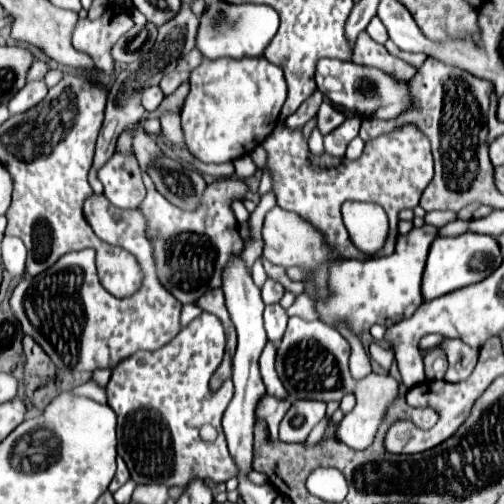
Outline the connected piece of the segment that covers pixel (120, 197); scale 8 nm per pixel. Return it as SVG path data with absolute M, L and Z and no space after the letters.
M114 153L110 161L98 171L104 185L104 197L120 209L134 209L146 197L146 187L140 177L140 167L134 155Z

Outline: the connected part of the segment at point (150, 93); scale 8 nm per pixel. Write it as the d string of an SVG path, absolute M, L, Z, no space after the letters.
M148 87L142 95L142 105L146 111L156 111L158 105L162 103L162 99L164 99L164 95L162 95L160 87Z

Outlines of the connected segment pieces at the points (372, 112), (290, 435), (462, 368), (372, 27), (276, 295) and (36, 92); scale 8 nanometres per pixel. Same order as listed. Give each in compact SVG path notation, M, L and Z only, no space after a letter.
M322 59L316 67L316 85L318 89L334 103L348 109L360 117L378 117L378 119L394 119L412 109L408 83L382 73L380 69L358 65L352 61L338 59Z
M294 401L280 423L280 441L284 443L304 443L310 431L324 419L324 401Z
M448 339L442 343L442 351L446 353L449 363L444 380L458 383L458 381L464 381L466 377L470 377L470 373L476 367L476 361L478 361L476 349L464 345L462 341Z
M374 17L372 21L370 21L370 25L366 27L366 33L376 41L376 43L386 43L388 41L388 37L386 37L386 27L382 25L382 21L378 21L378 17Z
M266 279L264 287L262 287L262 299L264 299L264 303L266 305L278 303L282 299L282 295L284 295L284 287L278 285L278 283L274 283L272 279Z
M34 81L34 83L26 83L8 103L8 109L12 115L24 113L26 109L32 109L34 105L38 105L38 101L42 101L42 97L46 97L48 89L44 85L44 81Z

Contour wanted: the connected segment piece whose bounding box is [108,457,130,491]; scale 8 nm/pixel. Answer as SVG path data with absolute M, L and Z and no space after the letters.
M118 457L118 471L116 471L116 475L114 475L114 479L112 479L112 483L110 483L110 491L116 491L116 489L120 489L126 481L128 481L128 469L126 469L126 463Z

